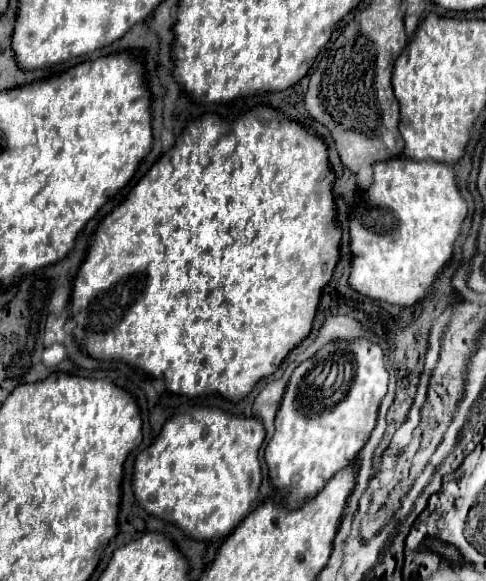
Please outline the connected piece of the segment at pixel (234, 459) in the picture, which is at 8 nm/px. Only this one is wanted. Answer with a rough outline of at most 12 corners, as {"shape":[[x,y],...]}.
{"shape":[[195,408],[137,456],[135,498],[225,538],[263,480],[255,416]]}

